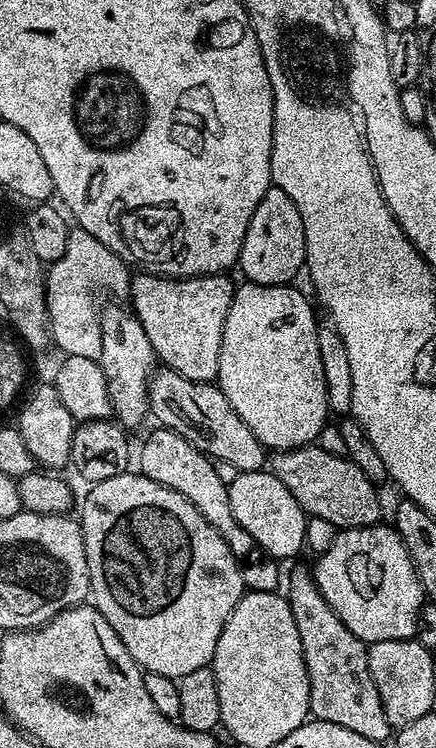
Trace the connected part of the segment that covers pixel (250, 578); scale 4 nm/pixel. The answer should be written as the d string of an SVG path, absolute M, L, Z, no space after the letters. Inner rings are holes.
M153 427L153 432L144 440L144 445L140 448L140 465L138 471L141 476L150 478L186 498L222 534L226 546L242 561L240 573L244 579L245 589L253 592L275 592L281 587L282 572L280 576L281 565L272 557L261 552L257 548L254 538L238 526L234 518L234 510L230 510L230 494L228 493L228 484L218 478L218 473L214 471L212 460L198 451L182 434L178 434L169 428ZM280 584L280 585L279 585Z

